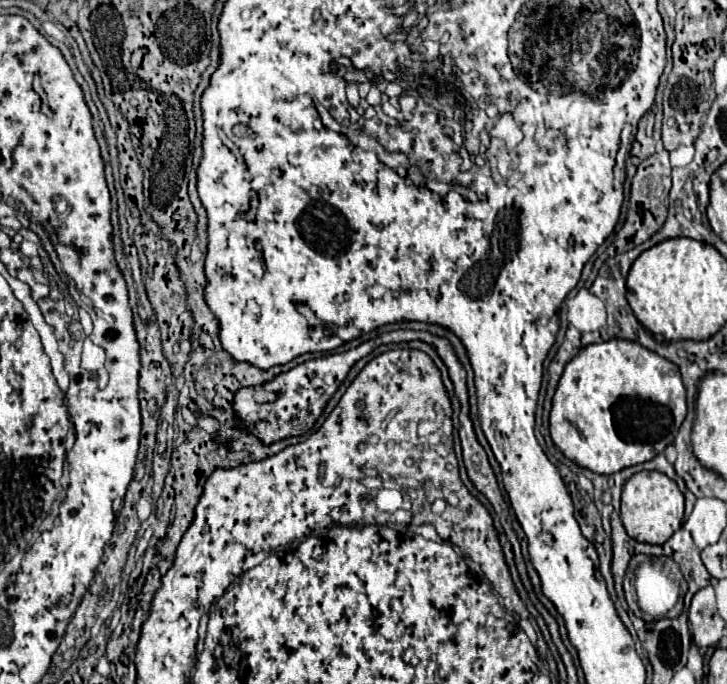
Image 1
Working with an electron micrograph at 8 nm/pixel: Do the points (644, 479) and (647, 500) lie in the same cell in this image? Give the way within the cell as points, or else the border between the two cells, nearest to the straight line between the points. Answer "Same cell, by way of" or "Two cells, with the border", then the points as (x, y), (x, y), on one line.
Same cell, by way of (644, 490)

